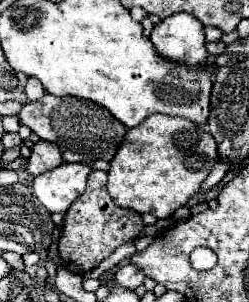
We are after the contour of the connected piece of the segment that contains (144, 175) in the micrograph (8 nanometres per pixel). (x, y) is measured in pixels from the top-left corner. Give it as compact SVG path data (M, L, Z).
M155 114L127 130L125 140L111 160L107 190L121 208L139 214L151 212L153 216L165 218L193 198L217 160L217 144L207 126L197 126L195 122L177 116Z

